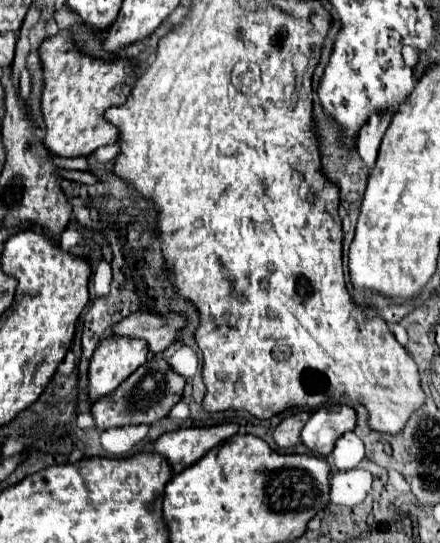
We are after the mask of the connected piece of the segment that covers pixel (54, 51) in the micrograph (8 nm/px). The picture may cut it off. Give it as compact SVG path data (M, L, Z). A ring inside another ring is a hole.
M61 30L59 34L47 38L39 48L39 58L43 64L43 92L41 92L41 114L43 114L43 122L45 122L43 146L53 156L79 158L79 156L89 156L99 146L115 144L117 142L117 128L103 118L103 112L113 104L125 102L125 98L129 96L129 92L135 84L135 78L133 78L135 66L127 60L103 62L103 60L93 60L85 54L79 54L75 50L67 30Z

